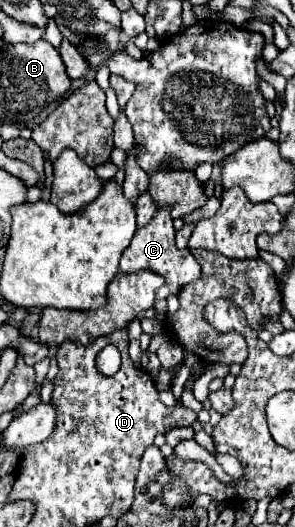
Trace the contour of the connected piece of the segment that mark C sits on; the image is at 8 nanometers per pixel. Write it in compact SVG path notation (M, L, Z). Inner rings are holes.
M160 209L156 211L154 219L136 231L130 247L124 251L122 259L120 259L120 271L122 273L136 273L136 271L154 271L160 273L166 283L164 287L160 287L160 297L166 299L170 295L178 295L180 289L192 281L196 281L200 277L200 265L194 259L194 255L188 249L178 249L174 245L174 225L172 225L172 217L170 217L170 209Z

